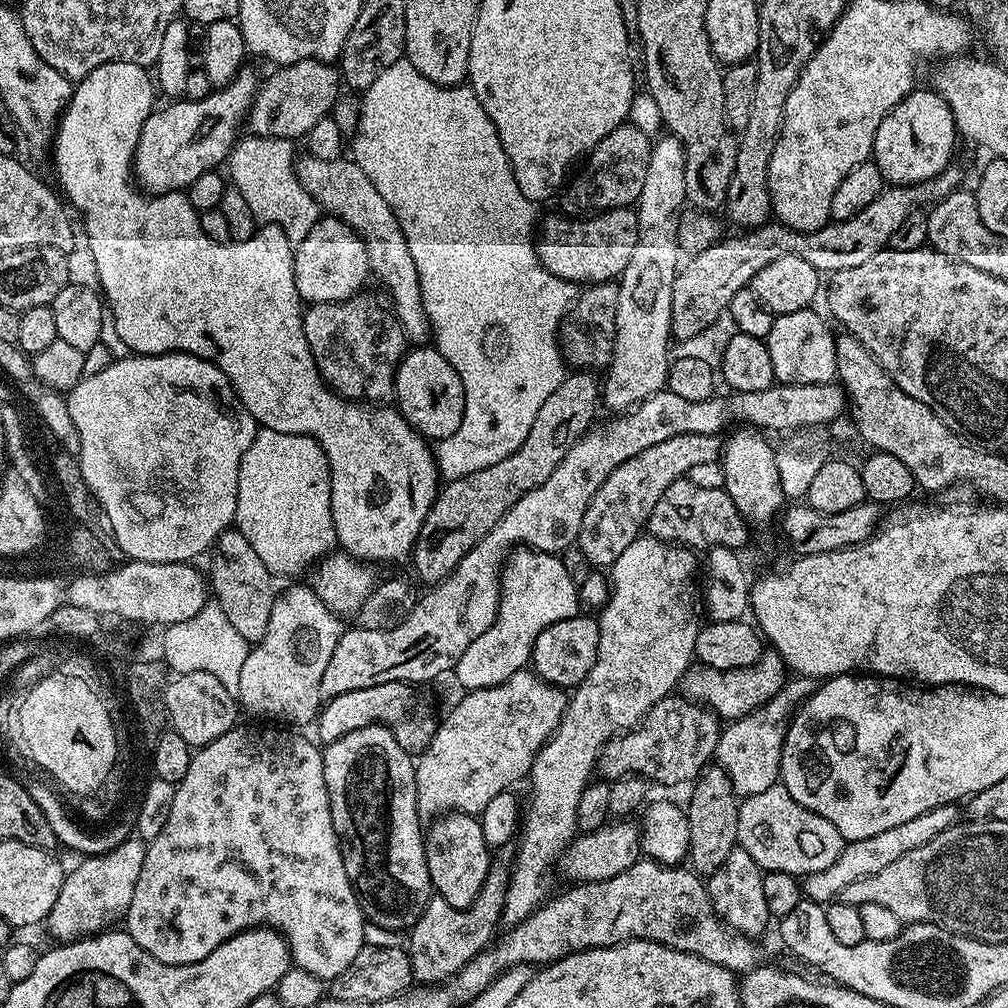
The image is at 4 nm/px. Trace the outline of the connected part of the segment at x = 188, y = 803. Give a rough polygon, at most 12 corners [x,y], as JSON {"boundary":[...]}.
{"boundary":[[323,751],[193,755],[126,911],[193,964],[267,926],[330,982],[365,918]]}

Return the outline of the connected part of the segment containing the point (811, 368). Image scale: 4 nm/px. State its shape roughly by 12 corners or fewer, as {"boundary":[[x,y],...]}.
{"boundary":[[812,308],[766,337],[782,384],[831,384],[836,336]]}

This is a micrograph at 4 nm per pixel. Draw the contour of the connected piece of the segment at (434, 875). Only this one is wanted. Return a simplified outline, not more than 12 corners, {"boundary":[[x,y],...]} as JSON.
{"boundary":[[437,815],[424,857],[435,895],[468,908],[494,859],[476,816]]}

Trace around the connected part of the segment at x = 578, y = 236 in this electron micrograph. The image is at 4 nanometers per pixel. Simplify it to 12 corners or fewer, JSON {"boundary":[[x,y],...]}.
{"boundary":[[631,207],[543,217],[536,253],[577,286],[621,277],[639,236]]}

